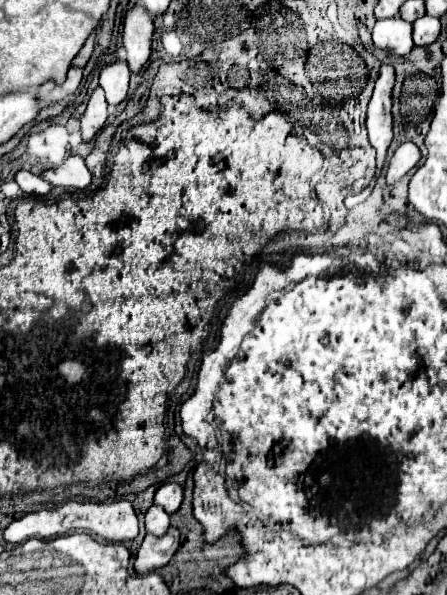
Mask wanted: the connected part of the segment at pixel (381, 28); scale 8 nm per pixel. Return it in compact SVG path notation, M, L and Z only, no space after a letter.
M400 16L392 20L378 20L372 30L374 46L398 56L406 56L412 48L412 24L402 20Z

